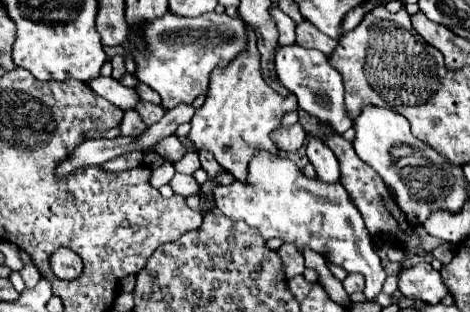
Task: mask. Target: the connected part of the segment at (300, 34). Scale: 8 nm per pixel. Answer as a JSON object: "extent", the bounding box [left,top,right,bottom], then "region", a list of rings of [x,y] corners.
{"extent":[297,21,337,55],"region":[[[301,21],[297,25],[297,43],[301,43],[303,47],[315,47],[327,55],[331,55],[337,47],[337,39],[329,39],[325,33],[317,31],[317,27],[313,27],[309,21]]]}

